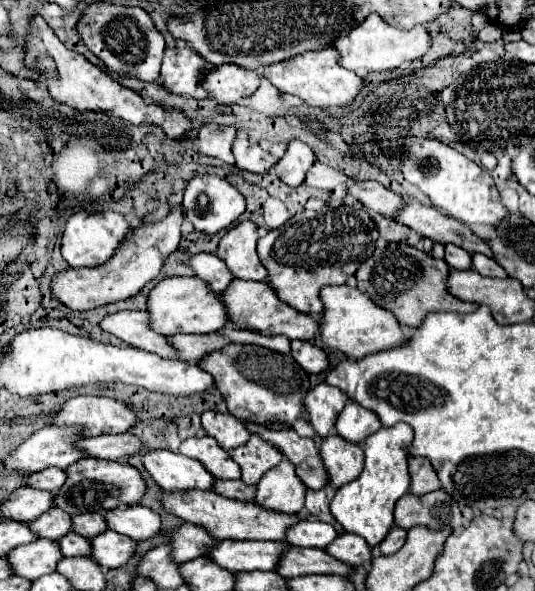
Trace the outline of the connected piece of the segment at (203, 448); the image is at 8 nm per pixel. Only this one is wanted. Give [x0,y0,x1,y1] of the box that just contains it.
[180,436,242,480]

